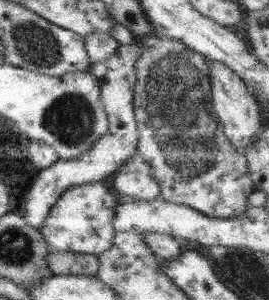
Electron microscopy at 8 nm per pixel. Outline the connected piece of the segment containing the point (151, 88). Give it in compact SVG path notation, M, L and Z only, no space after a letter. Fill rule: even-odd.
M144 36L142 41L142 53L134 64L136 70L136 83L134 86L134 115L139 132L139 142L137 144L137 153L149 164L152 169L153 178L157 179L160 187L161 199L178 203L179 205L186 205L199 213L208 215L209 218L227 218L236 217L239 214L245 213L249 208L249 196L252 194L252 180L247 177L249 170L247 169L247 158L243 154L239 154L235 150L234 146L223 131L222 123L219 121L219 117L216 116L214 108L212 107L212 90L211 90L211 77L208 64L211 62L203 54L199 54L197 51L192 50L182 41L164 41L159 36Z

